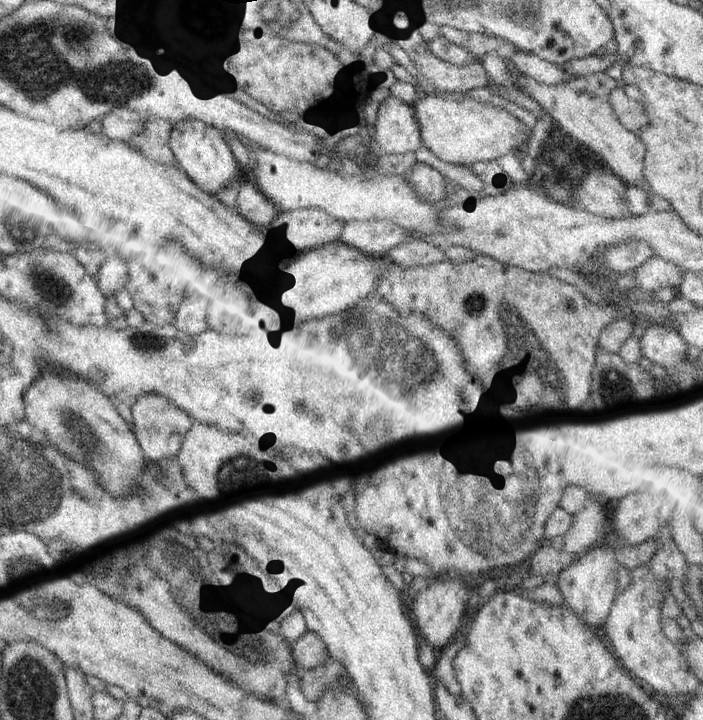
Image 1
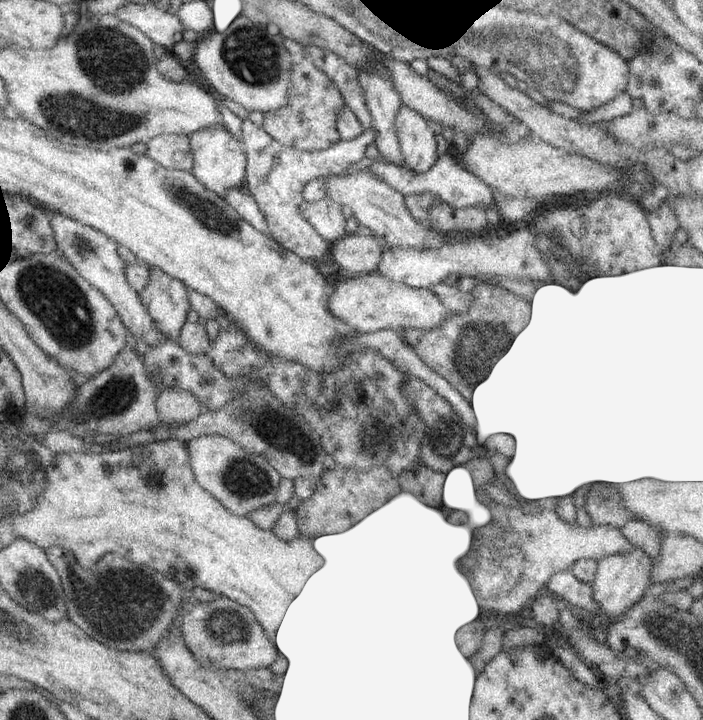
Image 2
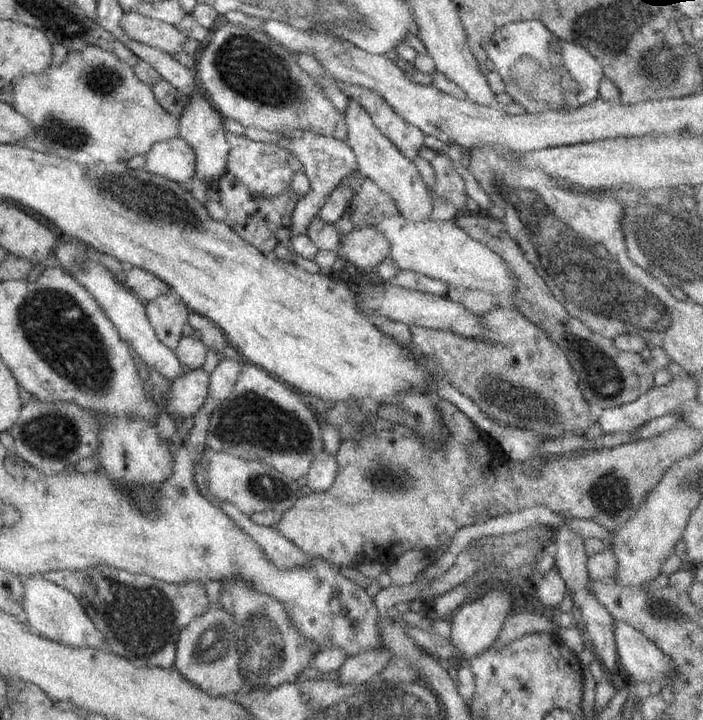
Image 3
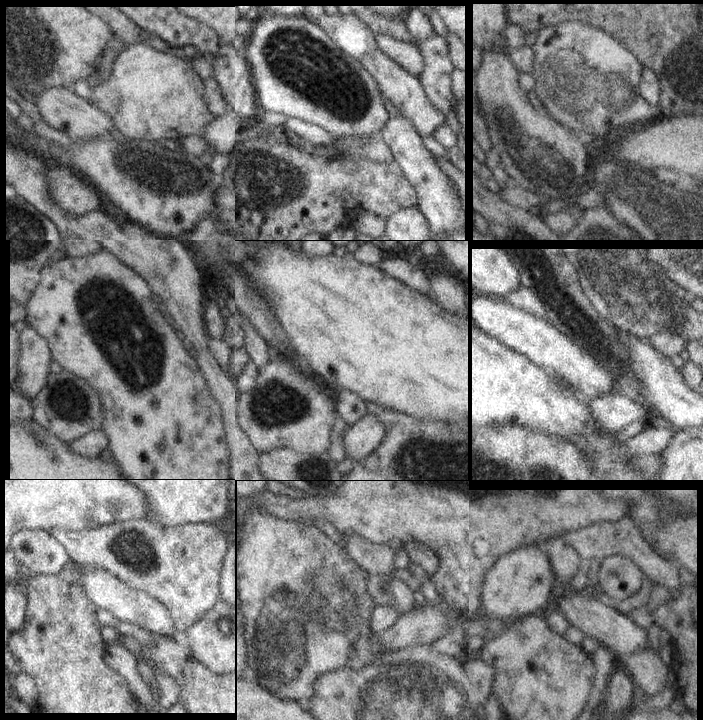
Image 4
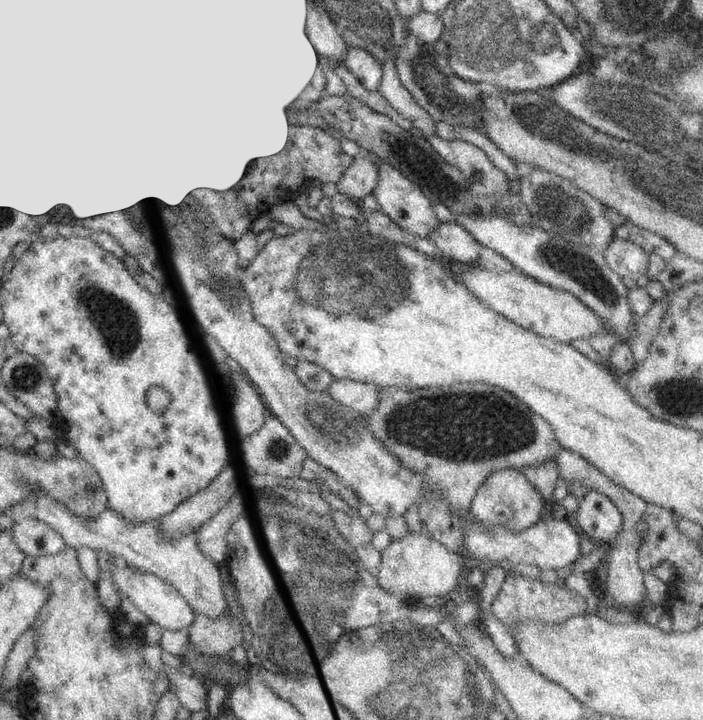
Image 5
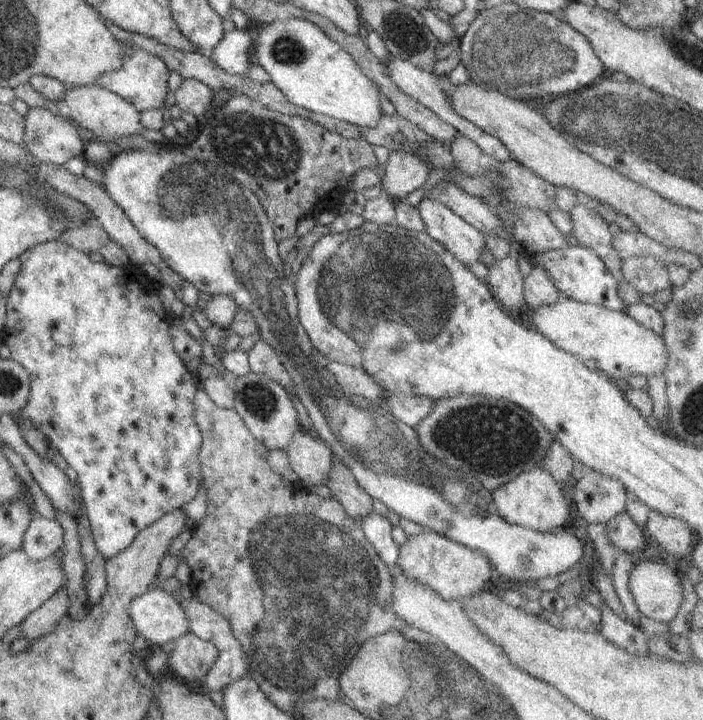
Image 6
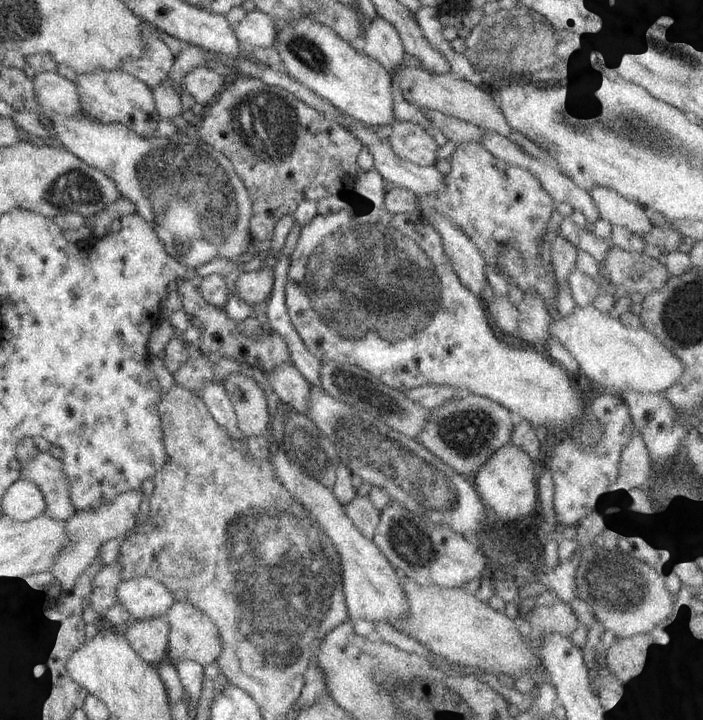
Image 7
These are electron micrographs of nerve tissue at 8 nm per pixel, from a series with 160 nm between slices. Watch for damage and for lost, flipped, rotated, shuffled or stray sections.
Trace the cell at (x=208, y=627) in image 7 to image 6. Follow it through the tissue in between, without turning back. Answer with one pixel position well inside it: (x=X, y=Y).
(x=205, y=623)

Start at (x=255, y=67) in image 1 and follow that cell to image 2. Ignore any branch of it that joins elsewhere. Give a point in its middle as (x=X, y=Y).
(x=309, y=123)

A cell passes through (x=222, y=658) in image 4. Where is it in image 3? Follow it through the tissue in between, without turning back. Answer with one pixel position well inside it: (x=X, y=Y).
(x=207, y=656)

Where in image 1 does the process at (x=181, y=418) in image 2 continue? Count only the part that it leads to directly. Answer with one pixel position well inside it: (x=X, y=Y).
(x=160, y=429)

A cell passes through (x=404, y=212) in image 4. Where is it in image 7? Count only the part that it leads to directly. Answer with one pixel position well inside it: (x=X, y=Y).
(x=411, y=141)

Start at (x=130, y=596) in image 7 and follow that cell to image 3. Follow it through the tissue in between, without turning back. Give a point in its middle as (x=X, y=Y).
(x=50, y=610)

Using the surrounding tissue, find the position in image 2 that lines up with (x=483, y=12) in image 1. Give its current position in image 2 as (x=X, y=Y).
(x=512, y=53)

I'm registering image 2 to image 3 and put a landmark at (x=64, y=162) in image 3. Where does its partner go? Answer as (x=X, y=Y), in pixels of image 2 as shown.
(x=77, y=146)

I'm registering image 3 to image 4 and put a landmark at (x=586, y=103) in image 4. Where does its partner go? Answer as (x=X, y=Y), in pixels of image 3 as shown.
(x=545, y=108)

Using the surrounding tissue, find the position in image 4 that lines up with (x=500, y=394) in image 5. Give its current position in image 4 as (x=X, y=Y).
(x=544, y=451)

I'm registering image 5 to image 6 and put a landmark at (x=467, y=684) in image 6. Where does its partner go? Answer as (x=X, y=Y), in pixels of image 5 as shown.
(x=466, y=669)

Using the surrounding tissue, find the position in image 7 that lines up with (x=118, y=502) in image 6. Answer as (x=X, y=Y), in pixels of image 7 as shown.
(x=88, y=479)

